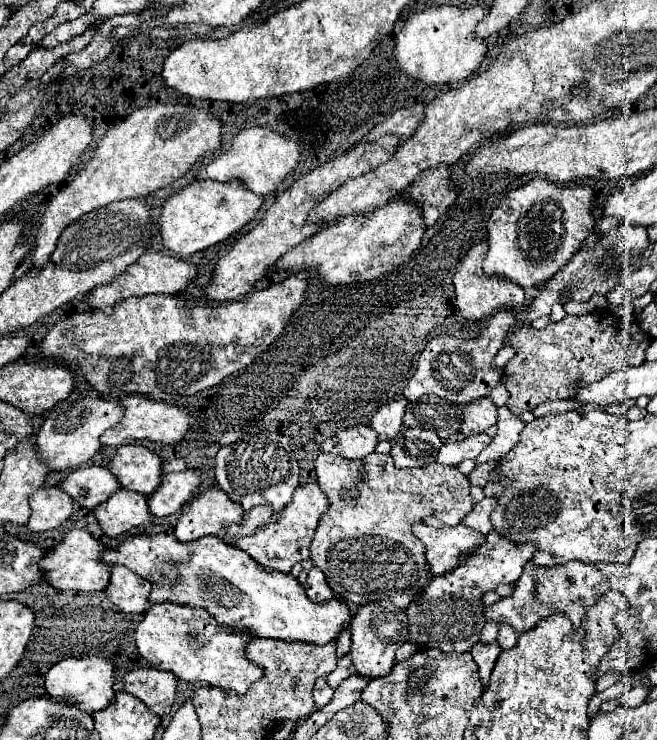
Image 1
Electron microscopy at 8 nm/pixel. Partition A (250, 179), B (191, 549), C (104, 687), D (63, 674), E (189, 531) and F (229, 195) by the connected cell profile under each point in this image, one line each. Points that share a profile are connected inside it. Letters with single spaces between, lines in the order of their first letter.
A
B
C D
E
F

